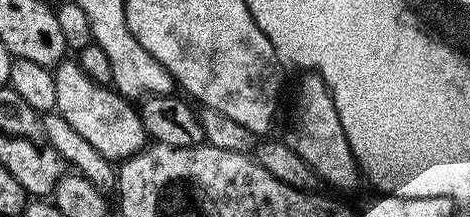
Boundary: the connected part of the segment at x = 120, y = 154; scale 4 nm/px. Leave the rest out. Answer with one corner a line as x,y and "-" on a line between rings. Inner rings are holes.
60,59
53,69
57,86
55,112
63,116
77,134
81,134
94,150
110,162
122,162
142,151
149,137
132,101
126,96
120,96
114,87
98,84
83,73
78,62
67,59

